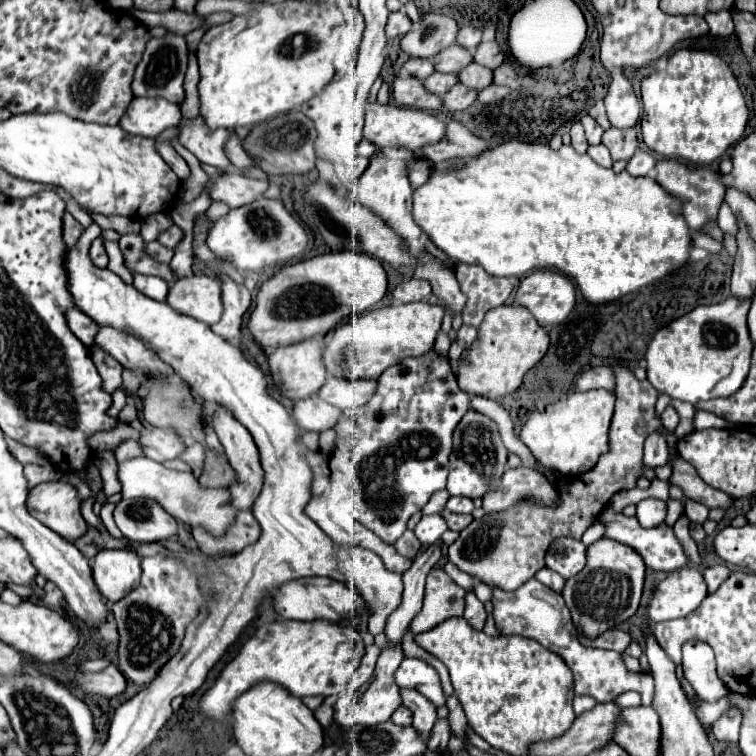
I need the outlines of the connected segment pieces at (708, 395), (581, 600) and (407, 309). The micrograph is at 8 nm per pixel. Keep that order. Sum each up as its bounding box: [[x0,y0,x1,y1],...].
[[645,296,753,404],[561,538,645,638],[325,302,443,380]]

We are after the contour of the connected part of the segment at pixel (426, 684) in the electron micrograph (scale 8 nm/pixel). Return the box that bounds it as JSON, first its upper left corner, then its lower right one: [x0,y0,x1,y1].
[395,658,447,708]

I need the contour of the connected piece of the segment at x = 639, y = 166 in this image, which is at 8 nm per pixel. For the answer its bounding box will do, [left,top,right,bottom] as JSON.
[627,150,655,176]

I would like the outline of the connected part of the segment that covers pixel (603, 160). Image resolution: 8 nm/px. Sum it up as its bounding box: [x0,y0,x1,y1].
[587,144,613,168]

